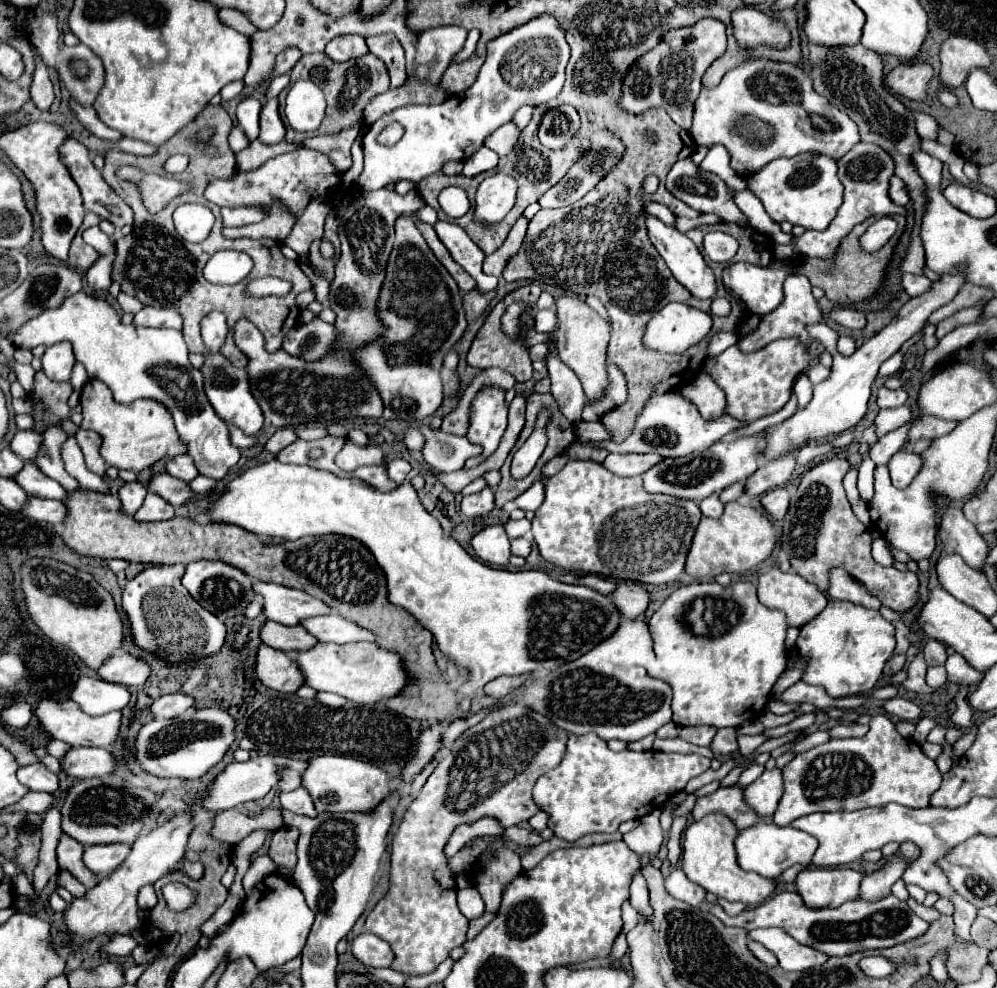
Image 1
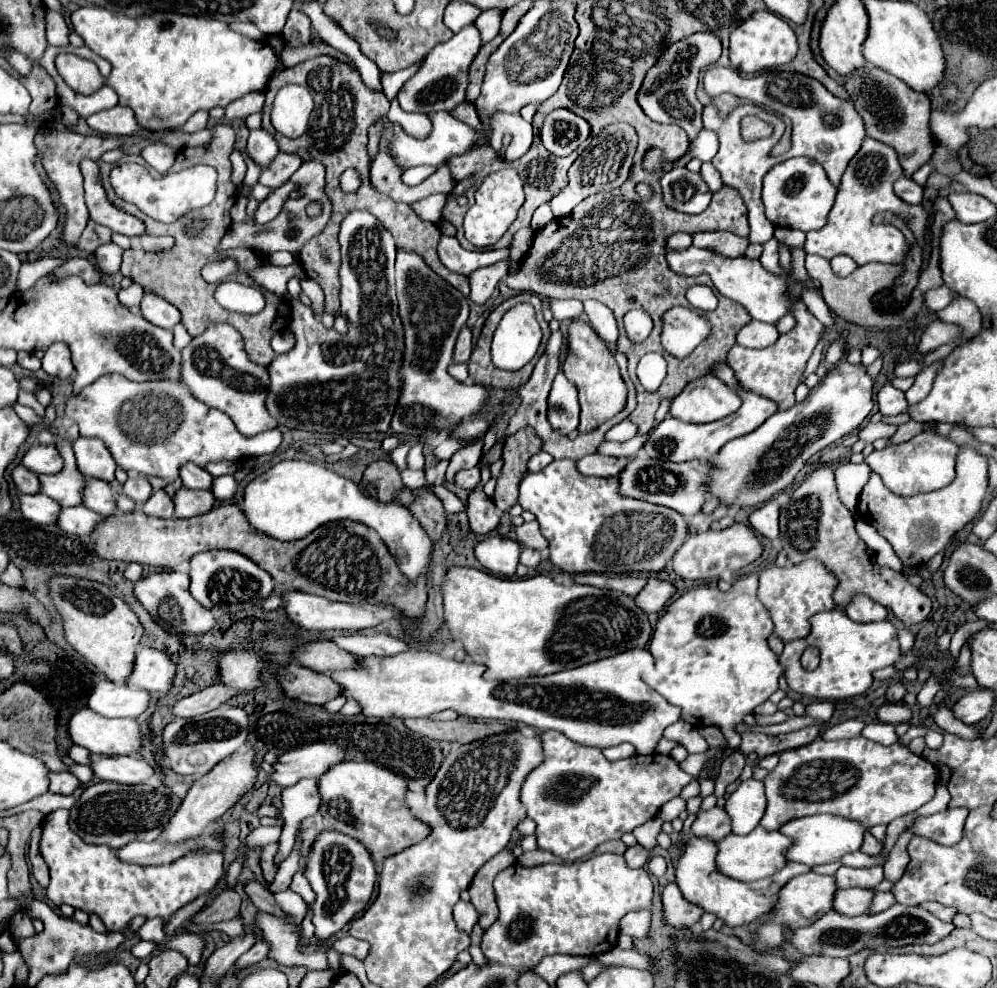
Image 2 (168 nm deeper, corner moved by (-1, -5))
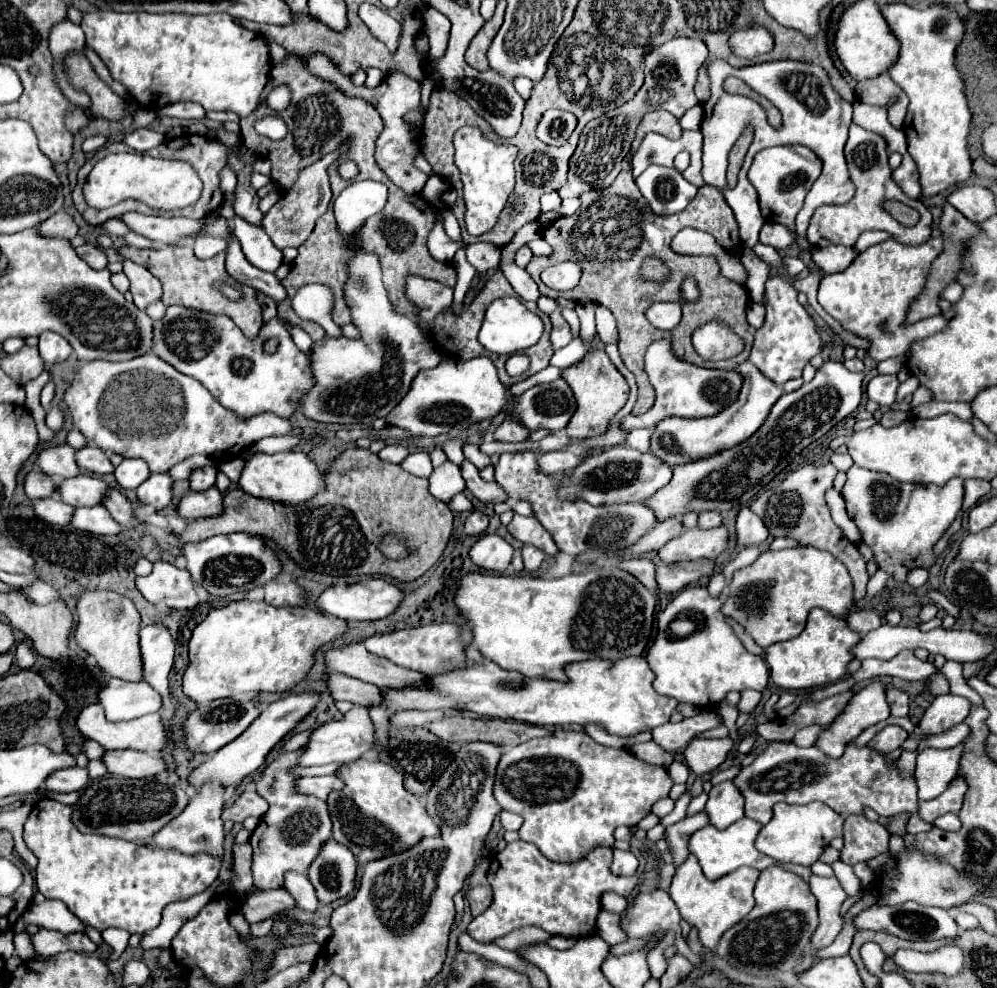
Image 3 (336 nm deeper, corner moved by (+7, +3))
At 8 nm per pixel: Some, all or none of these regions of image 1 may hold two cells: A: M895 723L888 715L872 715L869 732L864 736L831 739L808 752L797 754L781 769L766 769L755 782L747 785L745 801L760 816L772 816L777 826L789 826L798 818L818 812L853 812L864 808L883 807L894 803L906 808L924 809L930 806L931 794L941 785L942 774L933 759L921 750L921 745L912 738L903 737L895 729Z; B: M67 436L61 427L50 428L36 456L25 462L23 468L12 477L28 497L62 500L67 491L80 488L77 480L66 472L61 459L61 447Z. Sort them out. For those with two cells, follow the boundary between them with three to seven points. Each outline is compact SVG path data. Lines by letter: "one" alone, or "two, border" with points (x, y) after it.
A: two, border (783, 769), (783, 792), (773, 815)
B: two, border (30, 462), (54, 479), (66, 491)

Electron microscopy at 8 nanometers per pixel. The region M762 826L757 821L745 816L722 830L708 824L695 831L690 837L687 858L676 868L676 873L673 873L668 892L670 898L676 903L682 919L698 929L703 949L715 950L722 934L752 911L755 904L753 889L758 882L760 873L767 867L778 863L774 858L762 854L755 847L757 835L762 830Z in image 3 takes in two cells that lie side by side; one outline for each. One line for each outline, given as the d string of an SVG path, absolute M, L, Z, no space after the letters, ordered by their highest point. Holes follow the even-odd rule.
M745 816L722 830L712 824L695 831L690 837L689 854L694 855L707 879L715 880L732 873L735 869L750 867L761 872L778 862L769 855L762 854L755 847L757 835L762 830L762 824Z
M688 853L675 872L669 884L670 898L676 903L682 919L698 929L703 949L715 950L722 934L754 908L753 889L761 871L750 867L738 868L719 879L710 880L705 877L697 858Z

